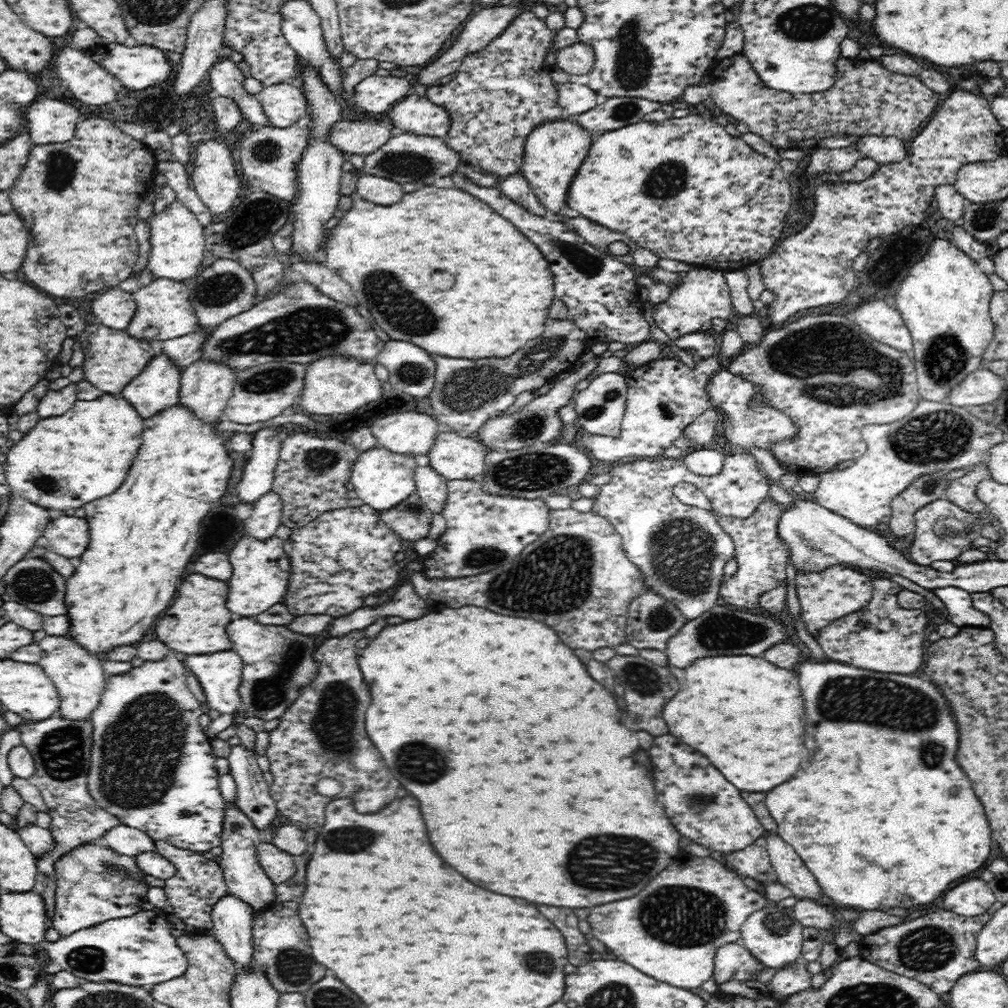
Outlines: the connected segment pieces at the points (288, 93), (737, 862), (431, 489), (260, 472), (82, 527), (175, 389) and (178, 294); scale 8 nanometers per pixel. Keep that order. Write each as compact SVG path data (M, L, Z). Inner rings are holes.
M295 82L264 87L255 97L272 126L288 128L308 116L304 92Z
M765 836L755 840L742 850L725 854L724 858L725 864L736 870L737 874L750 876L759 883L777 880L776 873L772 870Z
M430 465L417 466L414 472L417 495L433 513L441 513L448 496L448 481Z
M262 428L253 434L253 447L248 455L247 464L243 470L242 478L238 483L238 496L242 499L242 502L248 504L254 504L256 500L270 492L272 488L272 482L274 482L274 468L278 464L278 450L280 450L281 440L278 439L279 428Z
M68 513L48 522L42 537L55 554L78 561L88 546L88 530L85 518L70 516Z
M157 351L154 360L124 387L124 396L142 418L150 418L156 412L179 403L181 368L174 358Z
M168 279L153 280L146 288L134 292L138 310L128 324L129 336L157 344L166 339L173 339L199 330L198 317L191 305L189 294L183 282Z

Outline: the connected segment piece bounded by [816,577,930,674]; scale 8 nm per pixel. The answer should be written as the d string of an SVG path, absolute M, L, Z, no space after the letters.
M886 577L874 579L872 600L864 608L834 620L819 632L816 639L824 654L833 661L874 672L902 672L902 674L916 672L924 660L924 642L926 642L924 630L928 628L930 618L921 609L908 610L899 605L898 594L902 589L904 588Z

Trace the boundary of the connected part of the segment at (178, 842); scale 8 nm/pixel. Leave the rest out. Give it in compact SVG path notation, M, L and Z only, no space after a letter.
M169 655L163 660L144 661L138 668L132 667L129 672L107 677L100 702L90 716L93 724L93 743L91 765L87 772L87 787L100 808L115 816L120 823L143 830L155 841L163 840L172 846L202 853L212 850L216 846L221 846L222 820L224 820L224 808L227 803L219 789L218 769L214 763L217 756L213 753L211 740L208 739L204 728L198 723L198 718L203 713L202 703L196 699L196 696L186 685L188 671L180 659Z

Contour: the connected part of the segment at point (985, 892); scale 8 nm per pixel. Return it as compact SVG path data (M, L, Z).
M974 878L944 892L942 904L935 910L946 909L962 916L980 916L996 901L993 890L983 879Z

